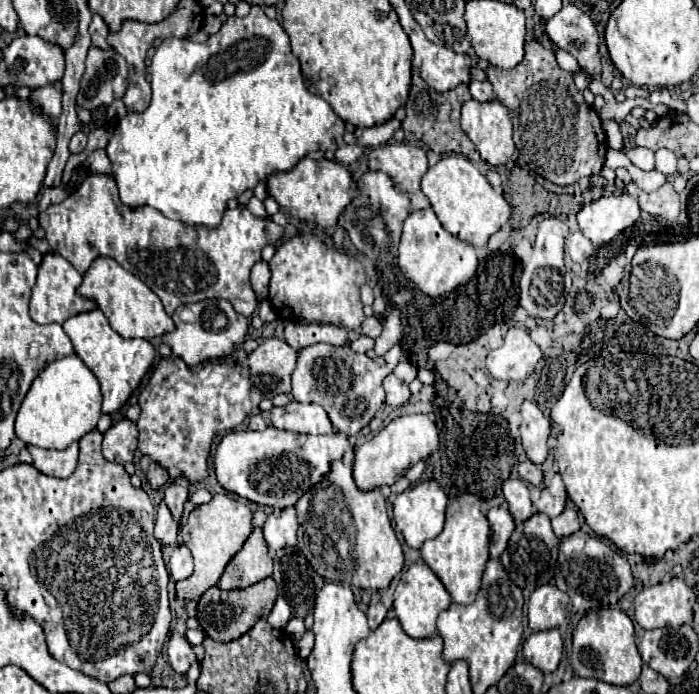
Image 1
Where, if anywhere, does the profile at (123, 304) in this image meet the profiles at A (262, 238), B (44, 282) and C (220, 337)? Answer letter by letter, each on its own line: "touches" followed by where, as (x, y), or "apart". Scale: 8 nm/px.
A: touches (135, 276)
B: touches (85, 297)
C: touches (174, 328)

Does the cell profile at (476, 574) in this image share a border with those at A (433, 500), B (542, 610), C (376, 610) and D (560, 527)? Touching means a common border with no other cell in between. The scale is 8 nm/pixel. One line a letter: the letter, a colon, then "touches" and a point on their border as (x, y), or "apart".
A: touches (442, 528)
B: apart
C: apart
D: apart

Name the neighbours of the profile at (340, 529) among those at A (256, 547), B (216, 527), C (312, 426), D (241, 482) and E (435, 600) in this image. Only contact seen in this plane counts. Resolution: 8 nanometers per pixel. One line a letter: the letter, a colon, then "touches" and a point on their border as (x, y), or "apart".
A: apart
B: apart
C: apart
D: touches (322, 478)
E: touches (397, 576)

